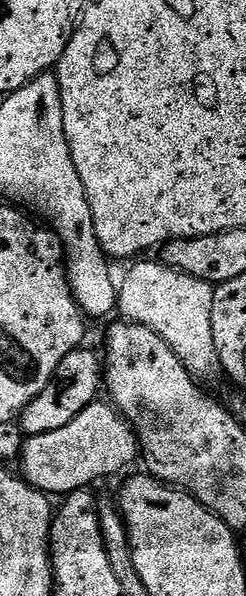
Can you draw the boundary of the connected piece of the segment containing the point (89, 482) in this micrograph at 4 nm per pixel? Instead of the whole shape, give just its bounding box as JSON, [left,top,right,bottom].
[19,403,139,498]

